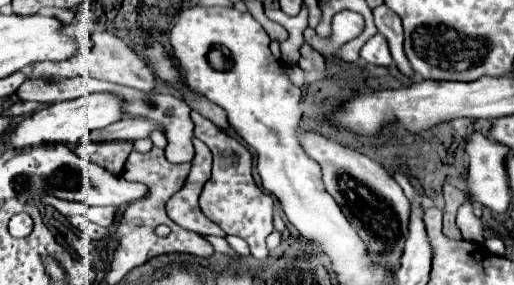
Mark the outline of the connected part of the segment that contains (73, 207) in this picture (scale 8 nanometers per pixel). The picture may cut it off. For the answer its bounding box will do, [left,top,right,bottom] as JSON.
[37,195,88,216]

